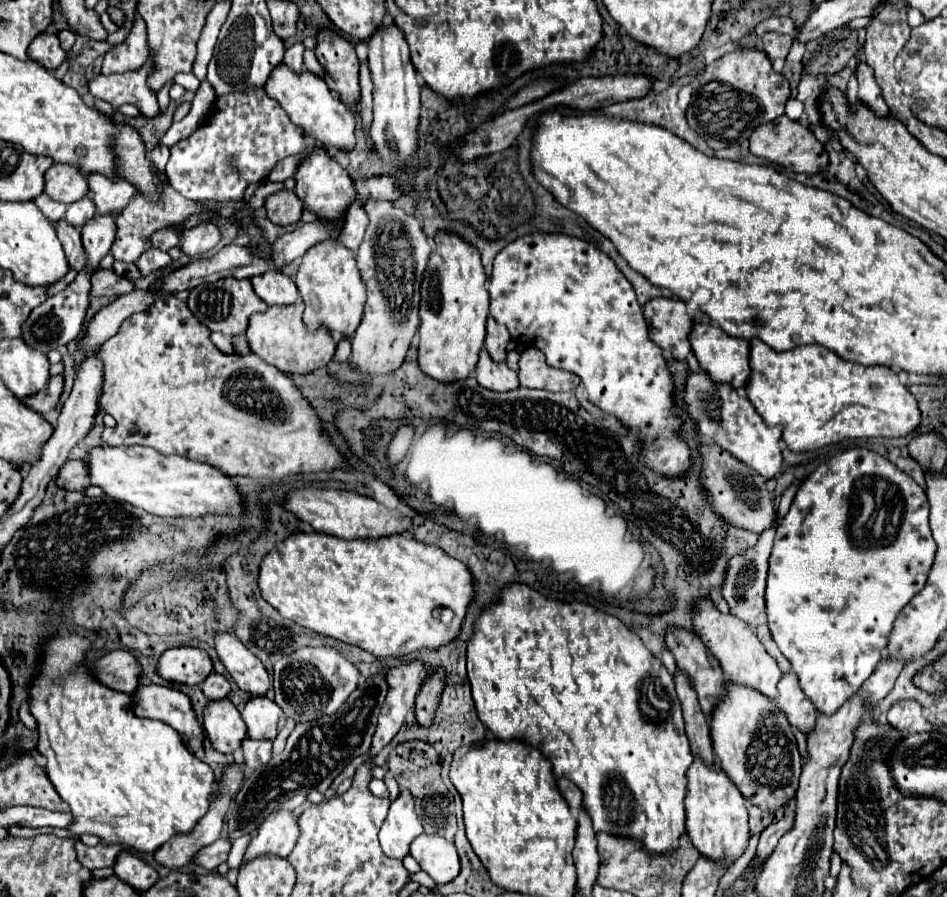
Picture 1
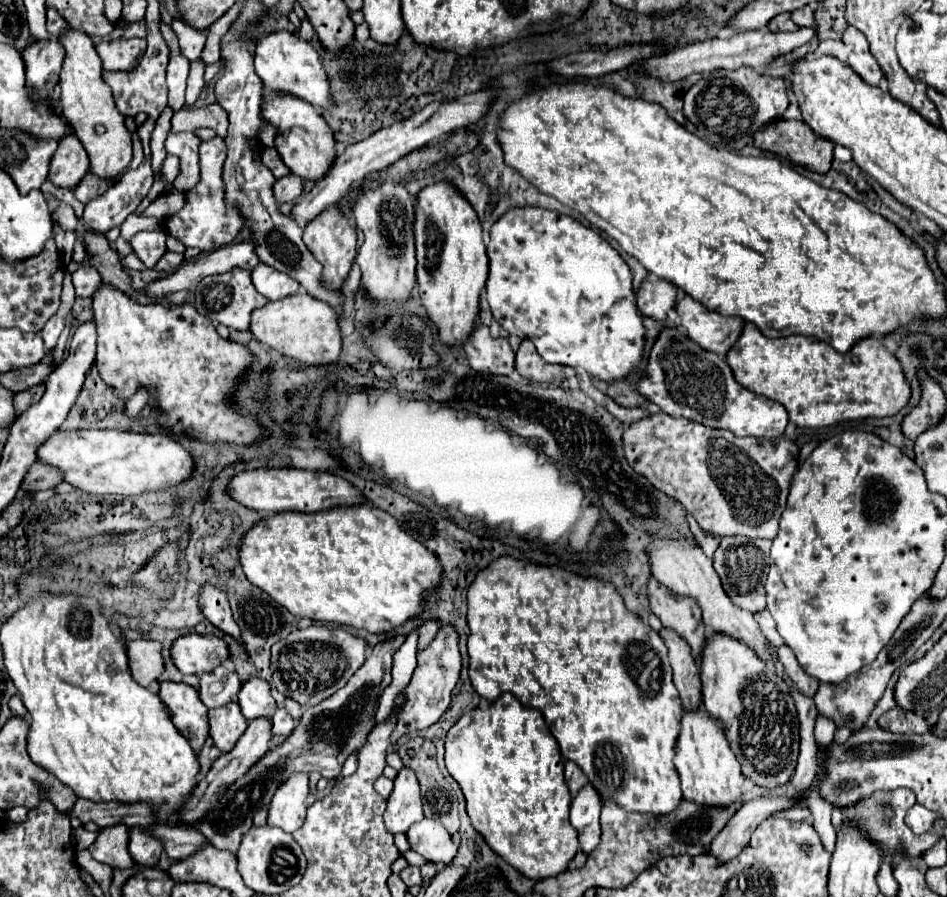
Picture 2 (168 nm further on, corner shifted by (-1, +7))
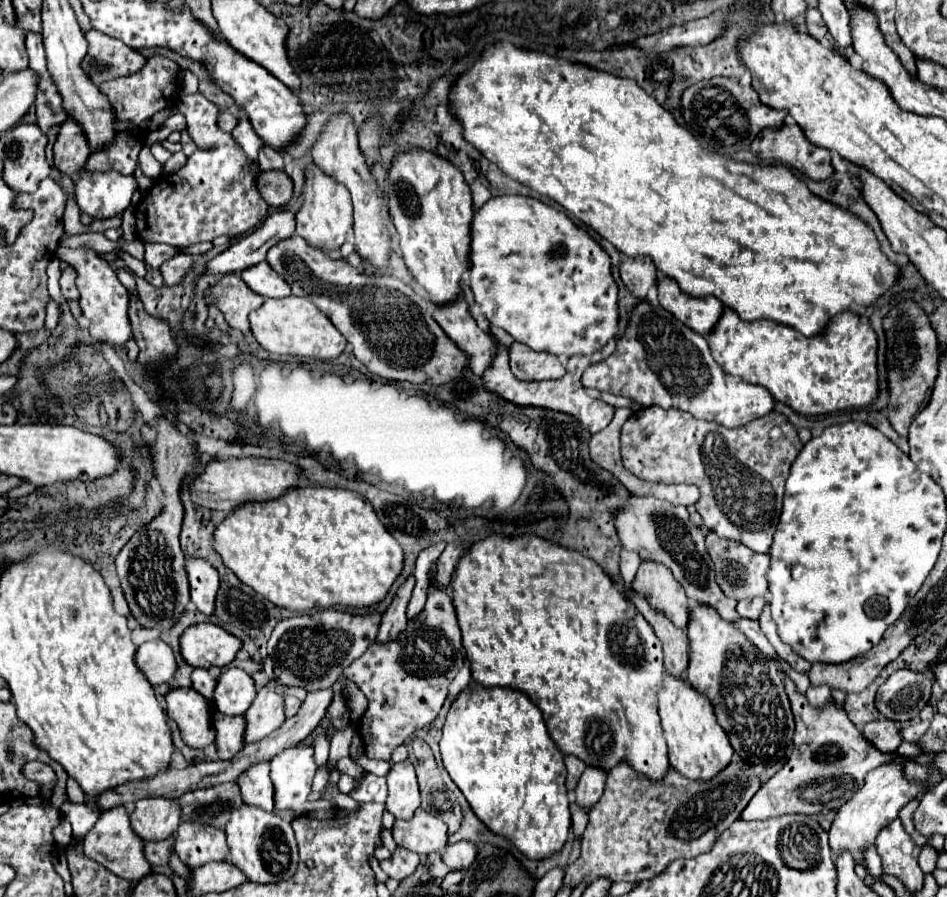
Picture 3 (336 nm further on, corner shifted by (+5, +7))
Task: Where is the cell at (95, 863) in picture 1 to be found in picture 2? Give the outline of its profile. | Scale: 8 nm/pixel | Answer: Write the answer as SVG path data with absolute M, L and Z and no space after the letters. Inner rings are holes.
M123 822L99 830L97 840L89 846L91 856L97 862L109 864L111 868L133 868L135 860L131 858L131 854L127 854L127 830L129 828Z

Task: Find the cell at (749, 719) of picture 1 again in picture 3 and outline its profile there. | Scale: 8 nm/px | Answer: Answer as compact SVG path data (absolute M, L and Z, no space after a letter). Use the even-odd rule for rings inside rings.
M695 606L691 610L687 634L689 634L687 680L697 692L705 694L713 702L717 722L729 736L729 742L735 754L741 760L749 760L753 764L779 762L787 754L789 744L793 742L795 720L793 720L791 704L789 704L785 684L777 666L765 654L761 654L761 650L755 648L735 626L731 626L731 622L723 622L719 614L715 614L715 610L707 606Z

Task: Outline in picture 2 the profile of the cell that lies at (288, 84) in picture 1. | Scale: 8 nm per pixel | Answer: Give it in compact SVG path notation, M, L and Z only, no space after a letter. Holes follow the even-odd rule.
M277 30L263 38L255 40L255 56L253 56L255 72L263 80L265 90L281 90L311 102L313 106L331 106L333 100L329 96L329 80L321 66L321 58L317 48L303 40L299 34Z

